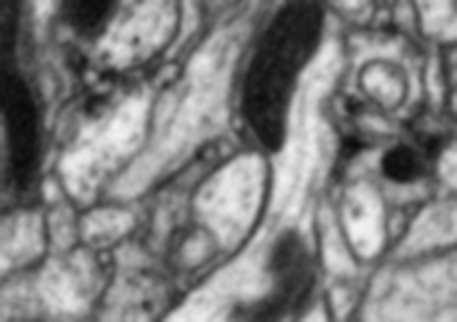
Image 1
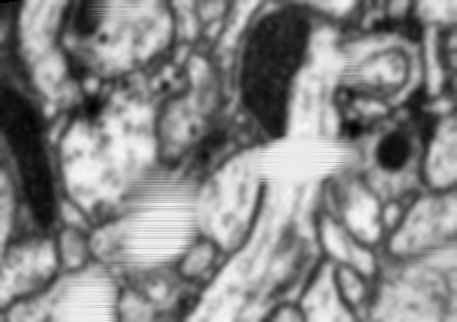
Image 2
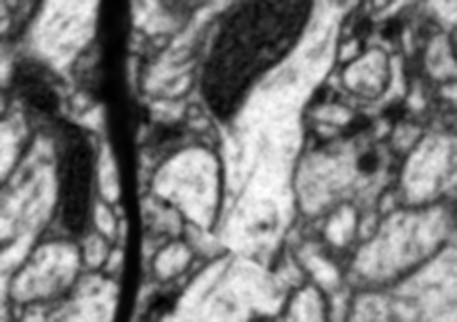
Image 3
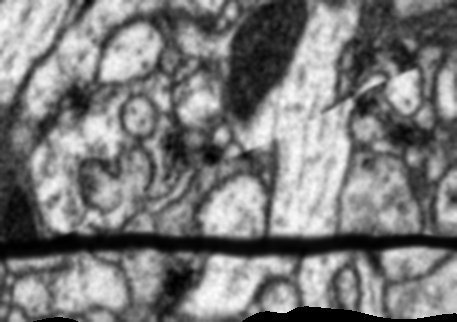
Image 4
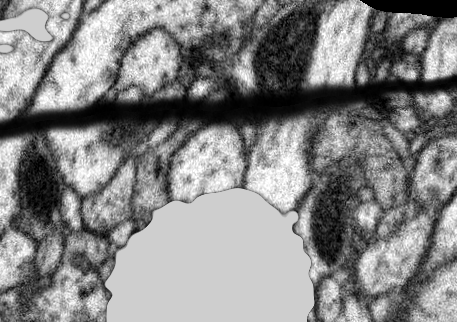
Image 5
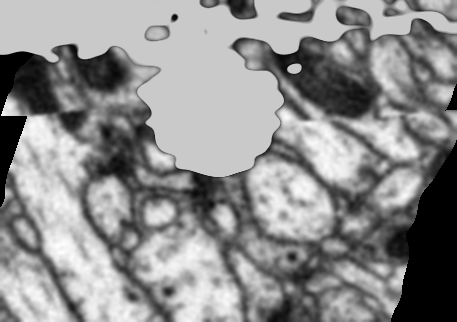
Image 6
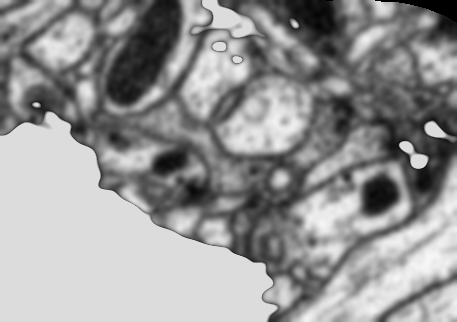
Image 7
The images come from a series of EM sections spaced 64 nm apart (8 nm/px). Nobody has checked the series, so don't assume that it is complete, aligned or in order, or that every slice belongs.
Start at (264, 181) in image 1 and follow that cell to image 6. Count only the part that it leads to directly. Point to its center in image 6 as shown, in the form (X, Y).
(289, 203)

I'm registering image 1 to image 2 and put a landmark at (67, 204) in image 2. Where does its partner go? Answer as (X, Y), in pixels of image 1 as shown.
(52, 187)

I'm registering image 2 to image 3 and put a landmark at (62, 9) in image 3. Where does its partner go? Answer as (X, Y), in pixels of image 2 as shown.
(27, 26)

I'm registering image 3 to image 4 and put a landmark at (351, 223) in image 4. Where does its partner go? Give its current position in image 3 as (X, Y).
(308, 198)

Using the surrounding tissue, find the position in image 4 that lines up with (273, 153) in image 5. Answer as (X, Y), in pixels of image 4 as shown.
(294, 207)

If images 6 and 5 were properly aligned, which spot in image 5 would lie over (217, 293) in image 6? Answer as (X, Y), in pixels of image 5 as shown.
(97, 151)

